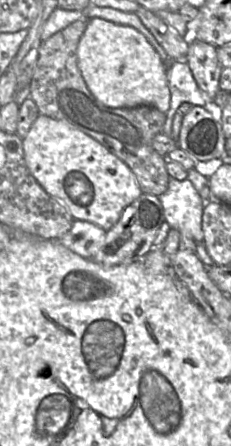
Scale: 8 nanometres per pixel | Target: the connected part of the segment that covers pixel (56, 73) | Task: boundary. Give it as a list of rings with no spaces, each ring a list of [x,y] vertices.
[[[85,17],[76,20],[41,42],[38,49],[36,67],[29,86],[29,97],[37,105],[39,114],[65,120],[101,143],[130,168],[142,192],[159,197],[168,188],[169,175],[165,166],[167,157],[160,155],[154,150],[152,140],[155,135],[162,132],[166,114],[151,105],[108,107],[91,94],[77,66],[77,47],[86,29],[88,20]]]

